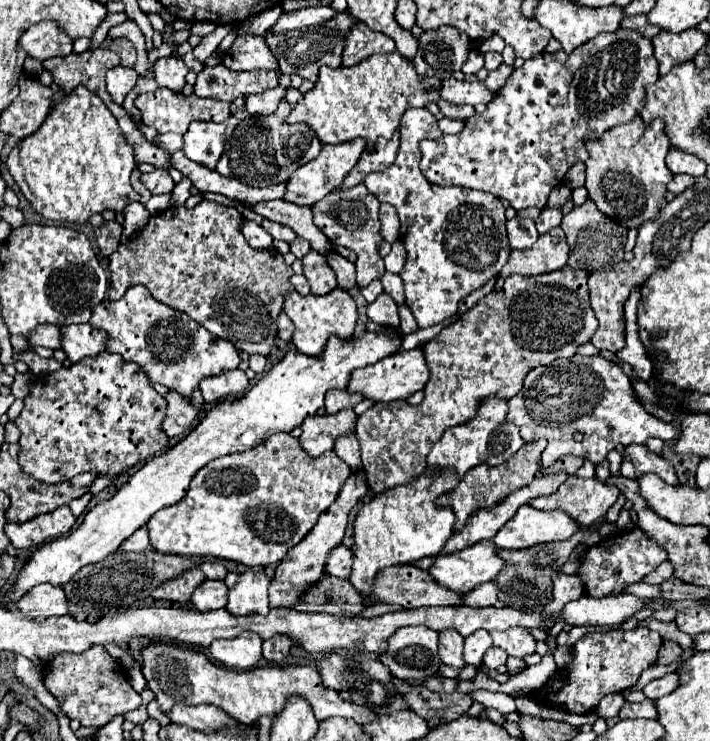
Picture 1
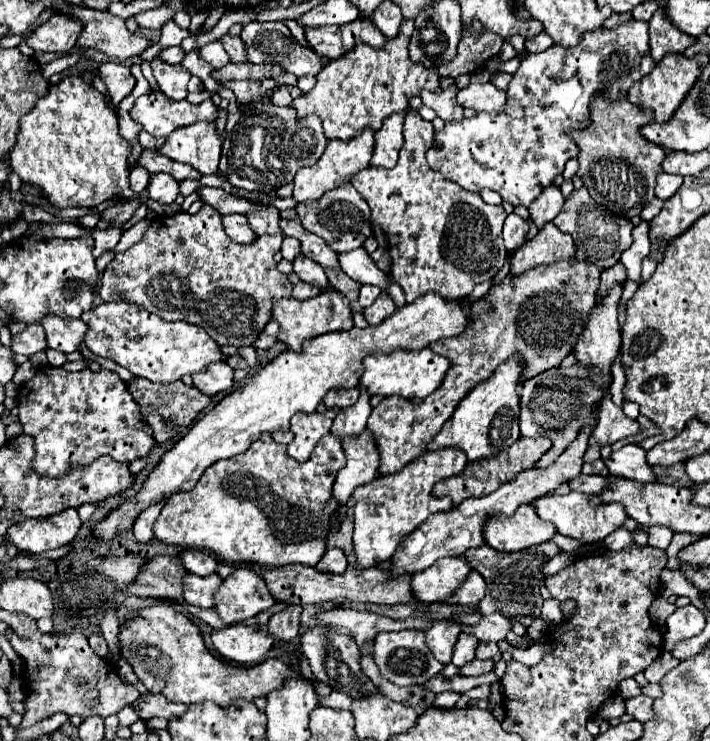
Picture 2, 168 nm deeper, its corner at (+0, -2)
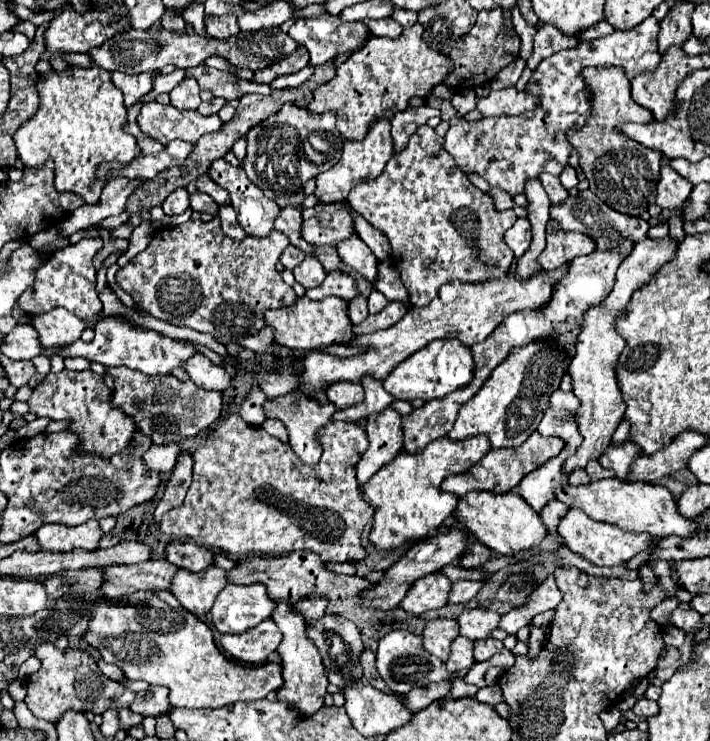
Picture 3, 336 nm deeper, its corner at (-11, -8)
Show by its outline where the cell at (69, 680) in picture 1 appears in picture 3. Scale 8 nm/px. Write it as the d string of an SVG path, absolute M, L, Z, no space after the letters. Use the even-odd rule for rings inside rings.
M43 642L33 648L33 656L41 660L41 668L29 678L25 704L37 718L57 724L59 716L63 716L67 710L103 714L109 708L129 708L131 700L135 700L135 692L129 692L121 682L107 678L99 670L95 658L87 652L75 648L59 650L53 642Z

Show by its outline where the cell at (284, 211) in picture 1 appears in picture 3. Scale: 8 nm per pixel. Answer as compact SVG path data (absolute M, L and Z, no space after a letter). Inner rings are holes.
M195 192L189 200L191 200L191 208L197 212L207 212L211 216L217 216L219 212L219 206L213 200L209 200L209 196L203 192Z

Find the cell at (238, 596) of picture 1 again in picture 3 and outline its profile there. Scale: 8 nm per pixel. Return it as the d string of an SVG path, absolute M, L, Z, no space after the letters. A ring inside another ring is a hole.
M227 584L211 608L215 628L219 632L241 634L271 618L275 602L267 596L265 588L265 584Z

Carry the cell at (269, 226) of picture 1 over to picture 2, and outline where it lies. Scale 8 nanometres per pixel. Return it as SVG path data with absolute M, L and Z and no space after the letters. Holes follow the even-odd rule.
M252 200L252 204L254 204L254 210L252 214L246 216L252 232L258 236L260 234L280 234L280 226L278 226L280 212L270 204L262 204L256 200Z

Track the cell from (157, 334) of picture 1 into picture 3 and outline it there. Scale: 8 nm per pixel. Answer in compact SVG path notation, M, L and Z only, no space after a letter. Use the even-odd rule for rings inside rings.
M109 316L109 318L101 318L95 324L95 338L93 342L83 342L77 340L75 344L67 346L67 348L57 348L57 350L43 350L45 356L53 356L53 354L61 354L61 356L81 356L87 360L95 360L103 366L119 366L119 362L123 362L123 366L131 368L131 370L139 370L145 376L167 376L171 374L173 368L183 366L189 356L197 354L197 348L193 342L187 340L175 340L169 336L163 336L155 330L143 330L143 328L135 328L129 320L119 318L119 316Z

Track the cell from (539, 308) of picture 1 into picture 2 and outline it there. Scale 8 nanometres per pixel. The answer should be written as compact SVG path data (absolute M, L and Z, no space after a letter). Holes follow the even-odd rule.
M566 258L550 266L536 266L516 276L508 274L502 282L494 284L490 292L472 306L472 322L460 336L444 338L430 346L452 362L442 386L420 404L400 396L388 396L372 408L366 428L374 432L382 456L378 472L398 472L418 458L426 450L428 442L440 432L442 424L452 416L456 404L478 382L490 378L496 366L508 360L508 356L516 352L524 356L526 368L522 382L544 370L556 368L572 352L572 344L576 344L576 338L588 320L588 310L596 304L600 272L602 270L598 266L588 264L586 260Z

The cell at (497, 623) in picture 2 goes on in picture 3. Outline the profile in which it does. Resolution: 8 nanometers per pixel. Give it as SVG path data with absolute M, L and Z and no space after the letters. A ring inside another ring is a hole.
M473 608L473 610L465 610L457 618L457 622L461 628L461 636L471 640L485 640L491 636L493 630L499 628L501 614L485 608Z

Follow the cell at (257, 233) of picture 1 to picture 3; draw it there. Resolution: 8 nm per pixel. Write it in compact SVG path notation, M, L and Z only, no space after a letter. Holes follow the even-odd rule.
M223 206L219 210L219 218L221 218L221 226L223 226L223 232L229 236L229 238L235 238L235 240L243 240L247 234L245 230L239 226L237 222L237 216L235 216L235 210L231 206Z

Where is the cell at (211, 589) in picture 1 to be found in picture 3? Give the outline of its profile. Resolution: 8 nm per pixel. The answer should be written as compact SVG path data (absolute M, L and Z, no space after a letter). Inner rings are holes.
M211 566L205 572L187 572L183 568L173 576L171 592L181 602L183 608L193 612L195 616L205 616L217 594L227 586L225 570Z

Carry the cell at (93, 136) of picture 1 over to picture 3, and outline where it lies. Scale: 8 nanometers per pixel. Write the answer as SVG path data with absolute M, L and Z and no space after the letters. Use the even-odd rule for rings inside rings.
M71 66L65 72L47 72L41 76L37 90L39 90L39 110L33 118L29 118L15 134L15 146L19 152L19 158L25 166L41 168L47 160L55 164L55 188L57 192L73 192L83 198L85 204L97 204L99 196L107 184L107 178L97 176L99 164L105 162L119 162L123 166L131 164L133 158L139 156L139 146L133 136L129 136L123 126L127 124L127 108L123 104L123 94L115 84L111 82L111 74L99 66L91 68L79 68Z

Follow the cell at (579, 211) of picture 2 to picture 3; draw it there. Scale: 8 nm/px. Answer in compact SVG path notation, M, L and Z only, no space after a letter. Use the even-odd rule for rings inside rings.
M583 190L577 196L569 196L565 200L565 204L561 204L561 206L551 206L551 218L557 220L563 230L569 230L569 232L577 230L577 232L583 232L589 238L593 238L597 242L597 250L619 248L619 244L623 240L641 242L649 230L649 222L645 222L643 218L635 218L635 216L627 216L627 214L619 214L615 210L609 210L609 206L605 202L601 202L589 190Z

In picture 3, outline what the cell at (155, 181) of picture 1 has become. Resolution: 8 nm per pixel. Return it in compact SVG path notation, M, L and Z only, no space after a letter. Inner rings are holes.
M185 188L173 190L173 192L165 198L165 202L163 202L161 208L165 210L167 216L183 214L183 212L189 208L189 194L187 194L187 190L185 190Z

